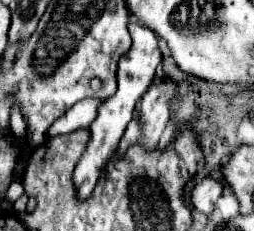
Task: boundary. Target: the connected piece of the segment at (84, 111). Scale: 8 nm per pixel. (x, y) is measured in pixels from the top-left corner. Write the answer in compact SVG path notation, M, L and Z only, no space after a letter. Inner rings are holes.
M83 99L79 103L75 103L65 115L61 115L47 131L49 137L55 135L65 135L77 129L87 129L89 121L93 121L93 117L97 117L97 105L101 105L101 99Z

